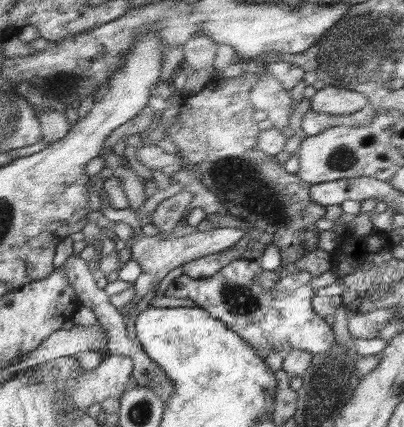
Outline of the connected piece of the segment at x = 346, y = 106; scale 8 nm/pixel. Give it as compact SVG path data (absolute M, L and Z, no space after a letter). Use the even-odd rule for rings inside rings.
M326 83L321 90L317 90L310 101L311 109L315 112L341 116L361 112L369 102L369 98L365 97L363 91Z

